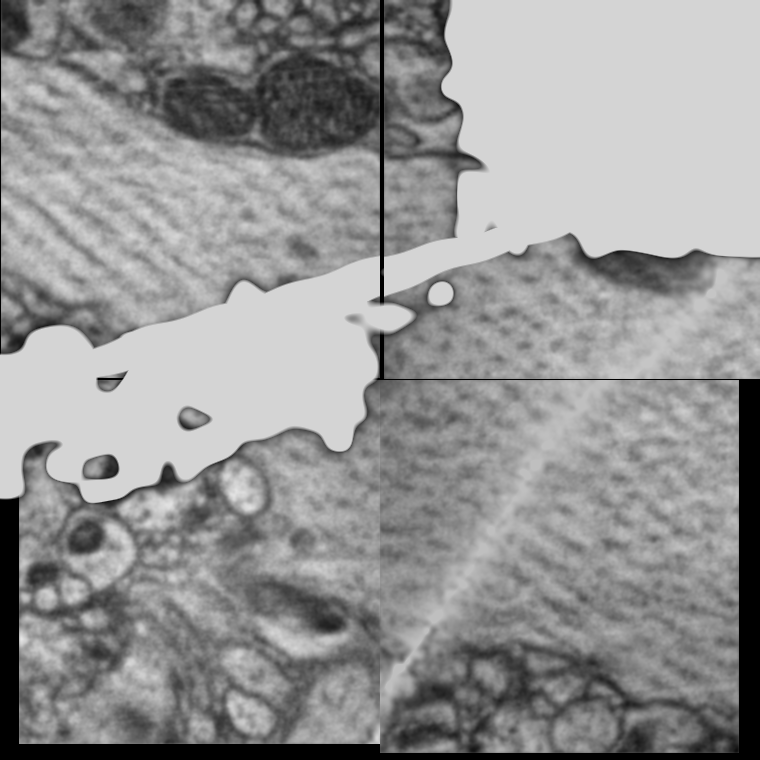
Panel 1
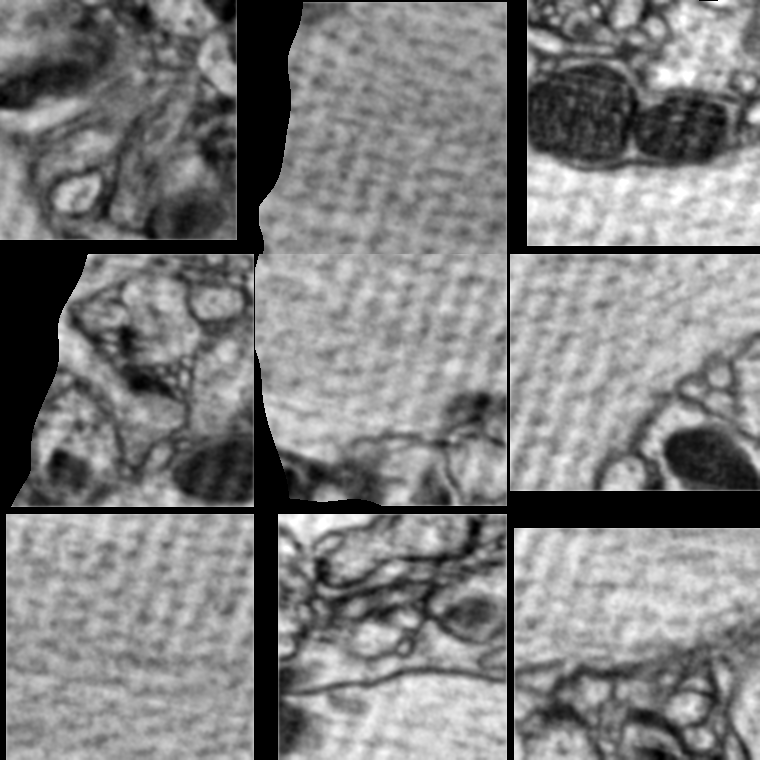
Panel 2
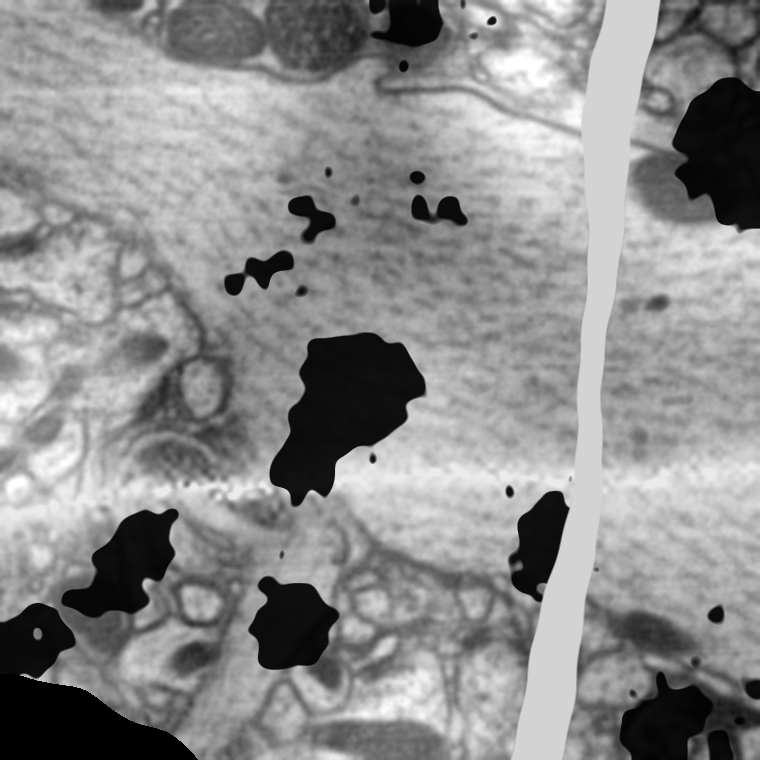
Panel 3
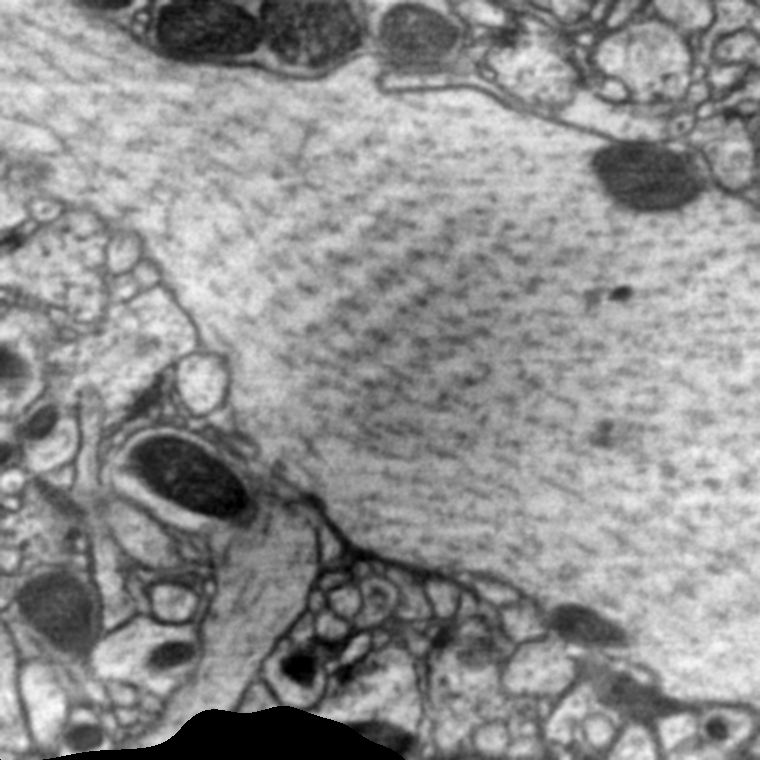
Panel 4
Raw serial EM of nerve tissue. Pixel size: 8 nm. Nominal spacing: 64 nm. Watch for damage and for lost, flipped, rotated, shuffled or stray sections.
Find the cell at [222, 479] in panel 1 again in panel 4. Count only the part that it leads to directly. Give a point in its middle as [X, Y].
[203, 379]

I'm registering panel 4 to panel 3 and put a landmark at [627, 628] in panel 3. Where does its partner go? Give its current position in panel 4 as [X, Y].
[553, 619]

